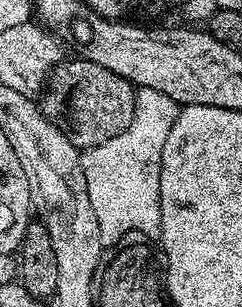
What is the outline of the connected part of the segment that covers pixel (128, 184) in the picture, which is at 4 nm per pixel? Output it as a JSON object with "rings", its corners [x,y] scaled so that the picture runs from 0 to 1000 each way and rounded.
{"rings":[[[566,287],[554,384],[537,384],[537,410],[521,410],[504,436],[455,450],[455,463],[335,492],[355,632],[372,632],[372,671],[388,671],[388,697],[405,707],[405,762],[430,798],[492,795],[550,762],[632,788],[657,785],[669,736],[661,560],[678,550],[669,476],[686,476],[731,362],[736,342],[686,319],[686,306]]]}

